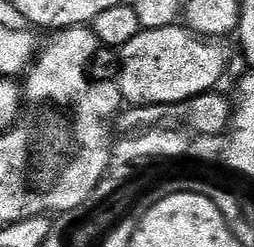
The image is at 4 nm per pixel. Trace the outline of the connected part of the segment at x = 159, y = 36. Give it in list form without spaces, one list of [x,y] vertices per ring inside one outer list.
[[[184,25],[162,29],[142,29],[134,41],[122,49],[124,60],[120,63],[120,92],[129,104],[166,105],[185,103],[199,95],[215,92],[232,63],[232,51],[227,42],[216,37],[197,35]]]

